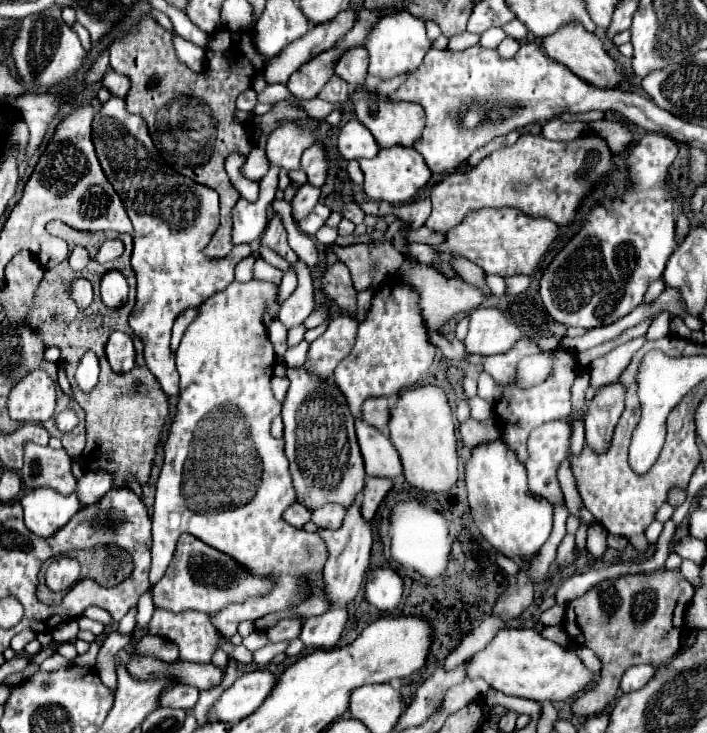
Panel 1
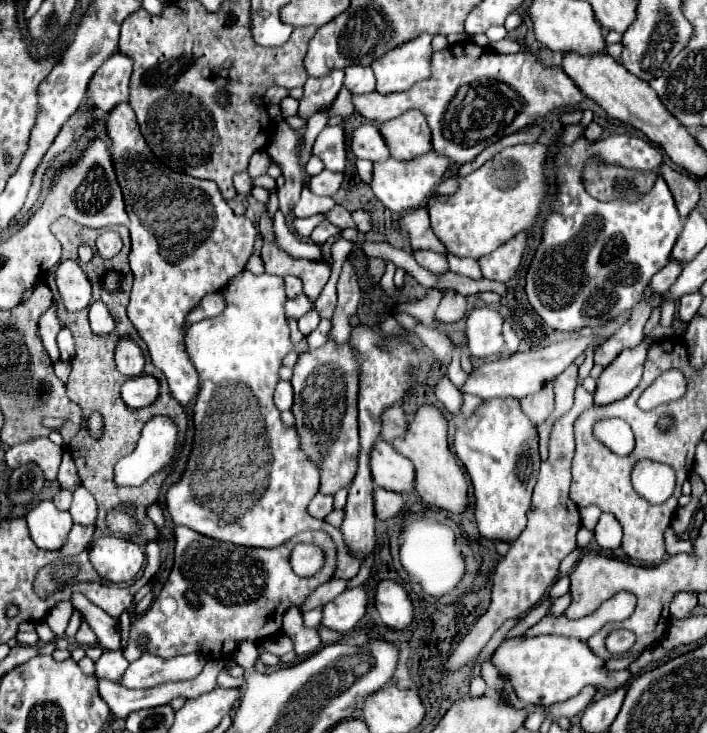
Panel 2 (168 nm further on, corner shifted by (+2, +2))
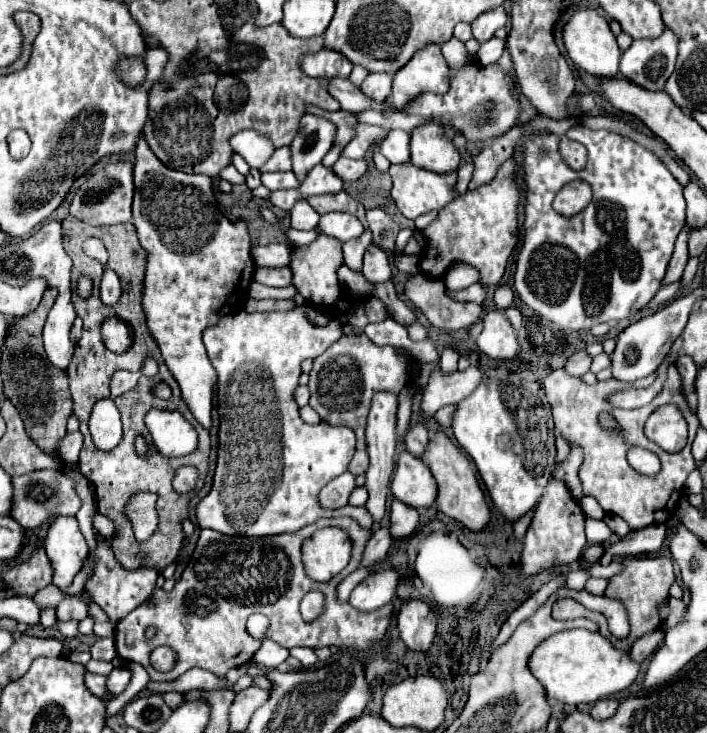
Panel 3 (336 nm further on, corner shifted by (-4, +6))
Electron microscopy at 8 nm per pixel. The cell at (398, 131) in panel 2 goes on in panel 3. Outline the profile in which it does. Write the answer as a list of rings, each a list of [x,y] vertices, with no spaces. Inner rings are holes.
[[[426,122],[410,132],[410,162],[418,168],[444,174],[460,166],[460,154],[440,124]]]

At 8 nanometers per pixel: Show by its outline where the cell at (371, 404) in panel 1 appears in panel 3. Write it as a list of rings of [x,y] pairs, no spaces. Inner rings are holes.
[[[412,424],[412,428],[406,432],[406,450],[414,456],[420,456],[428,444],[428,430],[424,432],[424,426]]]

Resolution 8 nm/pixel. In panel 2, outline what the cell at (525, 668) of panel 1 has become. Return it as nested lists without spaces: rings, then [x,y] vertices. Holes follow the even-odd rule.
[[[536,636],[536,638],[512,638],[498,646],[498,650],[492,656],[494,666],[498,672],[504,672],[508,676],[508,682],[514,690],[514,694],[530,704],[530,706],[550,706],[560,700],[540,700],[540,698],[572,698],[580,694],[586,686],[596,686],[602,690],[616,690],[620,686],[626,686],[630,672],[608,672],[604,662],[600,658],[590,656],[590,646],[578,638],[568,636]]]

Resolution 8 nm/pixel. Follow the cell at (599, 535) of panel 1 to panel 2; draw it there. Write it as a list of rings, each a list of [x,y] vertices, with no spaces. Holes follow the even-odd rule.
[[[592,504],[588,508],[582,508],[580,516],[582,516],[582,526],[586,526],[588,530],[594,530],[594,526],[598,522],[598,516],[600,516],[600,508]]]

